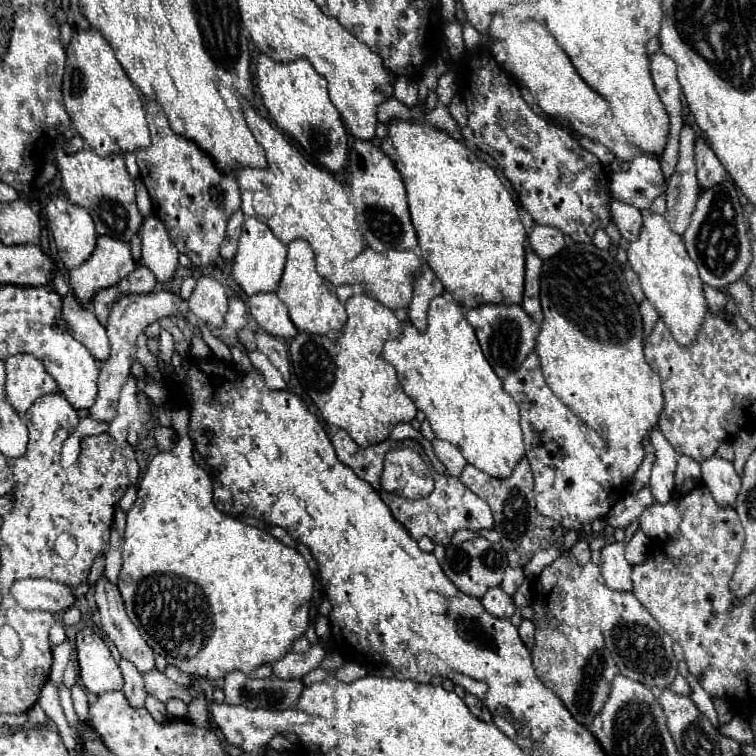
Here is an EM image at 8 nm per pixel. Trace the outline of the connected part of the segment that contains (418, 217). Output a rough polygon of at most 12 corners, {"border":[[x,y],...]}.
{"border":[[390,120],[422,258],[464,308],[520,304],[527,233],[494,168]]}

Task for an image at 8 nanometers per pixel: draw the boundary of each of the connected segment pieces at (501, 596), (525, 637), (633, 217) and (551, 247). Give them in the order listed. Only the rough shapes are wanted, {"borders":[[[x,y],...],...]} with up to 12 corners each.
{"borders":[[[490,588],[482,598],[484,608],[498,618],[516,612],[512,596]],[[522,620],[518,632],[524,646],[534,646],[534,624]],[[620,200],[610,202],[610,218],[628,242],[638,238],[642,216]],[[534,224],[528,234],[542,260],[564,248],[564,234],[554,226]]]}

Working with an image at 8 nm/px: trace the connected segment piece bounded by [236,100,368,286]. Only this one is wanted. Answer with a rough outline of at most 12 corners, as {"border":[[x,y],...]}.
{"border":[[246,100],[266,170],[240,168],[242,212],[282,244],[306,240],[318,274],[366,250],[348,192]]}

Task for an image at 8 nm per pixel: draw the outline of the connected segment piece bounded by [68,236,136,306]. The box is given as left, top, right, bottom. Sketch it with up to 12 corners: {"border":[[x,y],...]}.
{"border":[[98,236],[92,256],[70,270],[74,296],[86,306],[136,264],[130,244]]}

